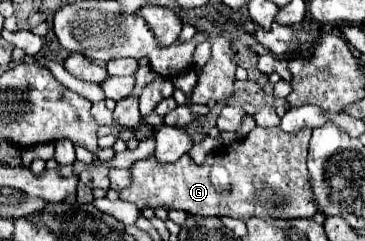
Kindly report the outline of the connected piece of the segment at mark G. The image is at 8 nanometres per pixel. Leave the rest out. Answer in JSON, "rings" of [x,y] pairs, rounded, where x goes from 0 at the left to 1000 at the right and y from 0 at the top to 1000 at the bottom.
{"rings":[[[699,527],[682,560],[671,560],[649,602],[616,610],[616,643],[573,635],[551,685],[529,676],[518,643],[501,643],[479,676],[430,676],[419,651],[364,676],[359,726],[364,759],[326,801],[326,826],[370,842],[381,876],[397,859],[452,859],[452,867],[501,867],[523,892],[627,892],[644,909],[704,900],[858,900],[868,884],[858,851],[858,801],[847,776],[841,718],[841,602],[847,602],[852,535],[825,535],[814,552],[775,552],[764,527]]]}

